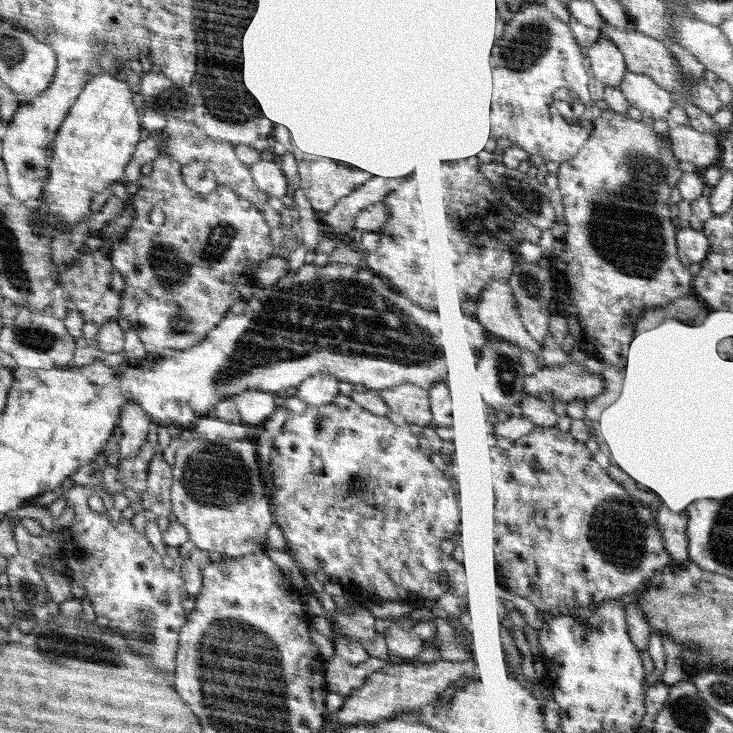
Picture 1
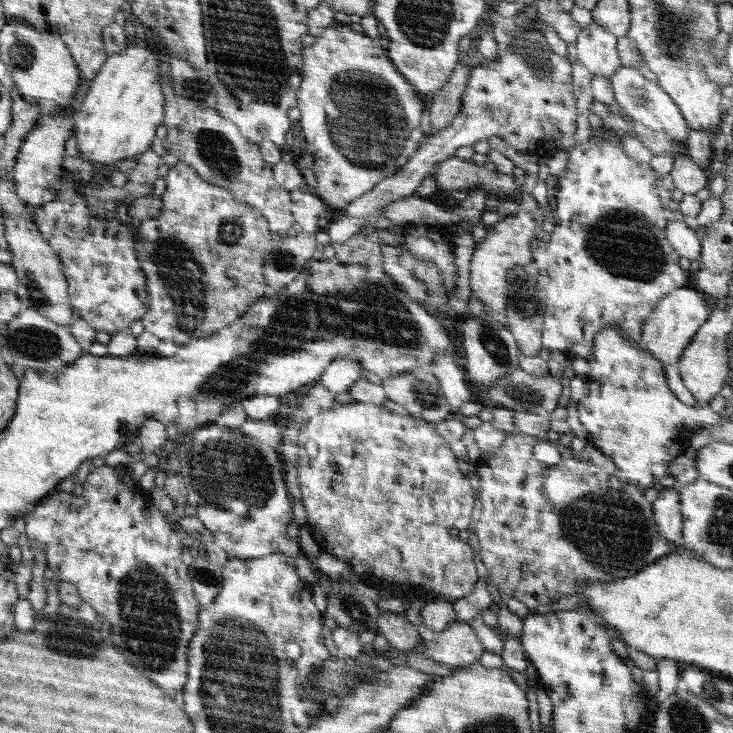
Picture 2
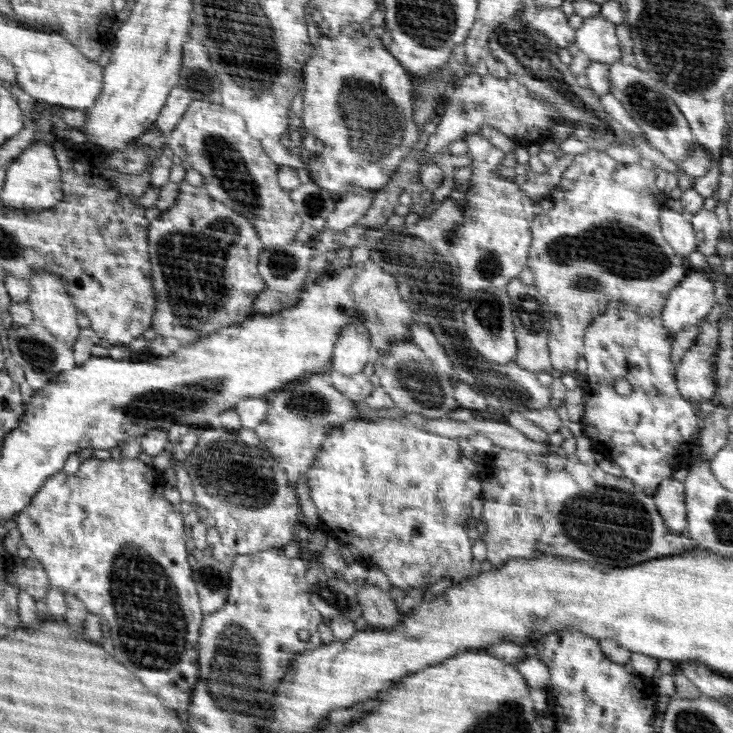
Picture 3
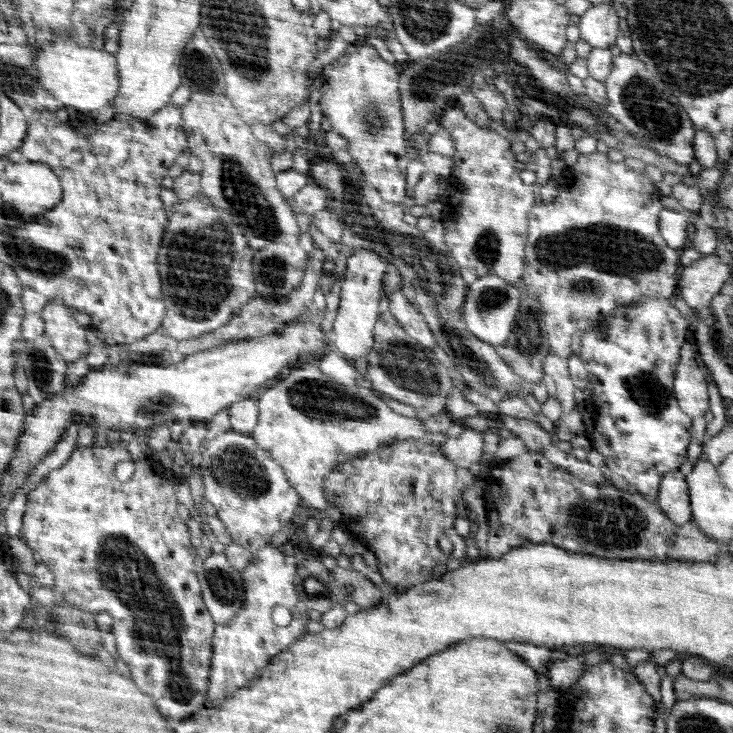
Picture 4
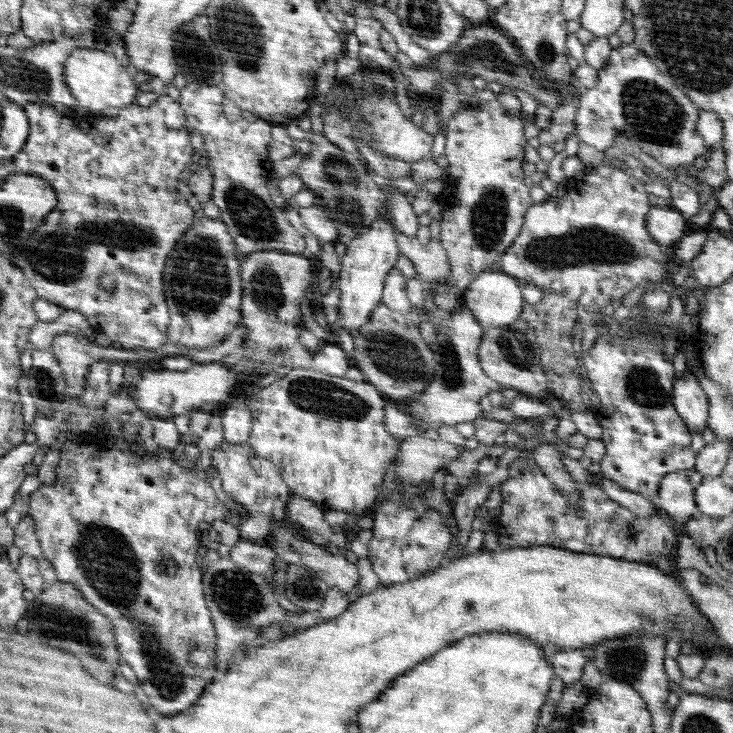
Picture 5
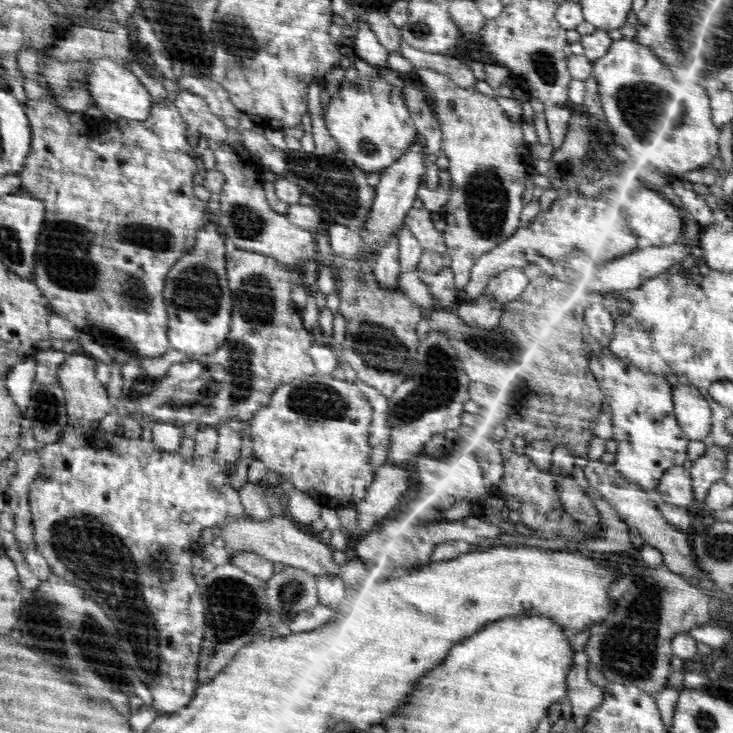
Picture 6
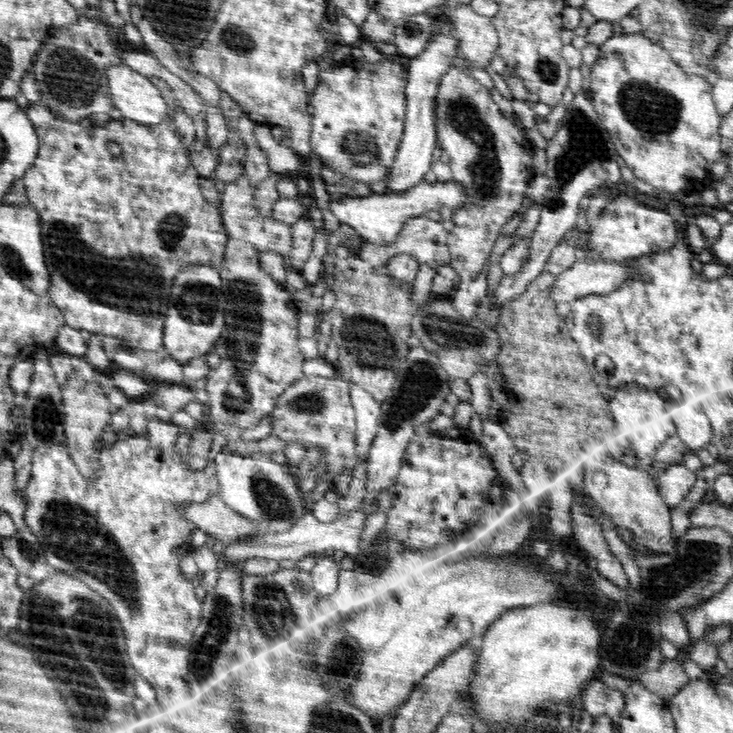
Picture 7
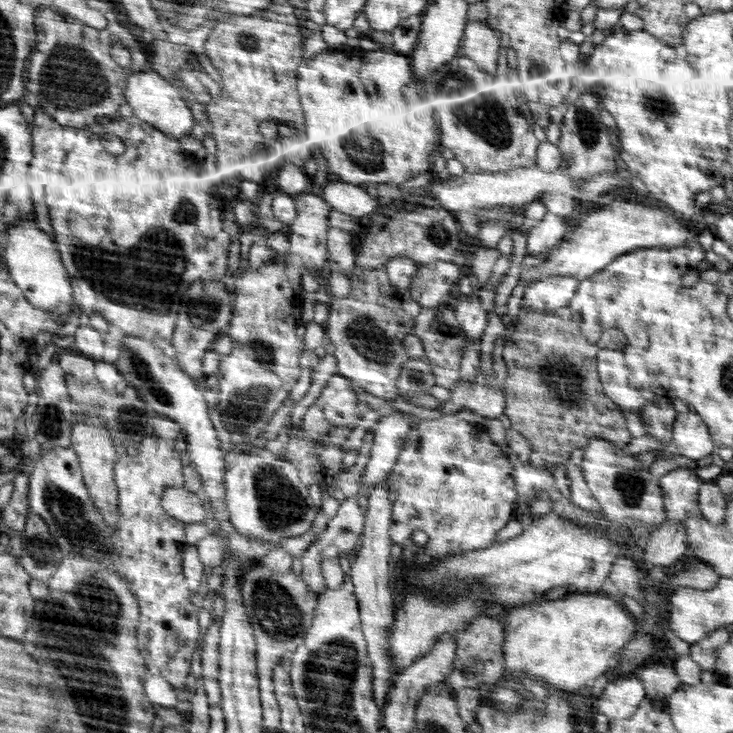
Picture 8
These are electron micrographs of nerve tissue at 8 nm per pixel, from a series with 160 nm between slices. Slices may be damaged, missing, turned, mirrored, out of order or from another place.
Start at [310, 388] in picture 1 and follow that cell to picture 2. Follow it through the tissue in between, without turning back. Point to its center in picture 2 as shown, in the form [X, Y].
[339, 377]

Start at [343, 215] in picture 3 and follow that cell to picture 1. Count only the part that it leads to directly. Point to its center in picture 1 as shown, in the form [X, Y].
[537, 55]

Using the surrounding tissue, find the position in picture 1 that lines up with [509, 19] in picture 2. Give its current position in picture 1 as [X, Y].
[519, 17]

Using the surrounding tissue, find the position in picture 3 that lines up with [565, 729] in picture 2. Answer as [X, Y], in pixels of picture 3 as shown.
[565, 729]

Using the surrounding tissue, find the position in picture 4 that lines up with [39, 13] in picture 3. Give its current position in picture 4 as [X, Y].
[39, 13]

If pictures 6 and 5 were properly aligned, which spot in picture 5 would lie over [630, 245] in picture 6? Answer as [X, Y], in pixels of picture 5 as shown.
[628, 248]

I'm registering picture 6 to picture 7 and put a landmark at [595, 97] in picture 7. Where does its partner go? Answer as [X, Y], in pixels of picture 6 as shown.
[596, 98]

